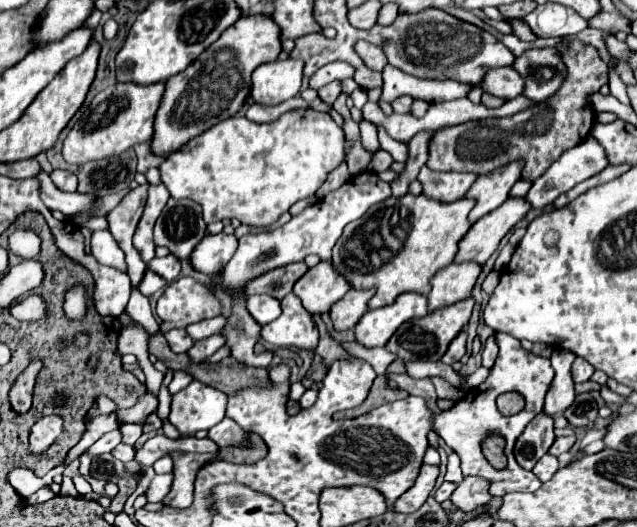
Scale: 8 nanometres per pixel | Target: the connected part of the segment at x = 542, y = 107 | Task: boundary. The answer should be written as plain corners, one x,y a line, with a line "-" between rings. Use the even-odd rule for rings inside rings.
561,40
557,44
557,50
561,50
561,56
567,64
567,80
553,98
549,98
549,100
525,110
525,112
517,112
513,116
507,116
507,118
485,118
485,120
465,122
459,126
449,126
449,128
435,132
435,136
429,144
427,166
431,166
437,172
471,172
471,174
481,176
481,174
489,174
509,162
523,160
525,166
523,166
521,178
527,182
535,182
565,150
583,142
591,134
591,128
593,128
593,108
589,106
587,96
591,92
599,90
603,84
607,84
609,68
599,58
599,54
593,46
583,44
579,40

